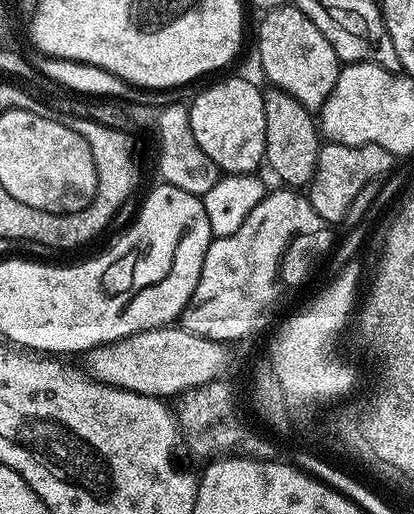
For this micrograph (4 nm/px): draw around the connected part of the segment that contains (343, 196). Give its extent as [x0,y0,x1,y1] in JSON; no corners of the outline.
[306,142,394,225]

